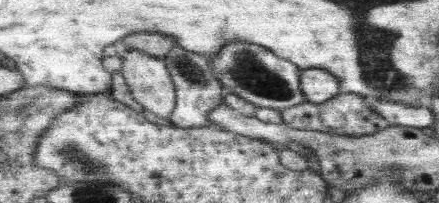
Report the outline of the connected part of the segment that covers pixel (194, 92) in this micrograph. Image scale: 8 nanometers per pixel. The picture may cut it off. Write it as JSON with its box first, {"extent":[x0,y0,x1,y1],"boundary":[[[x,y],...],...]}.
{"extent":[162,46,226,127],"boundary":[[[176,46],[172,52],[162,58],[166,69],[172,82],[175,86],[177,95],[176,106],[170,116],[171,124],[179,127],[209,127],[215,124],[209,120],[212,110],[220,104],[224,104],[224,97],[226,92],[220,82],[216,81],[214,77],[214,71],[210,66],[210,63],[202,56],[194,54],[194,52],[188,52],[180,46]]]}

